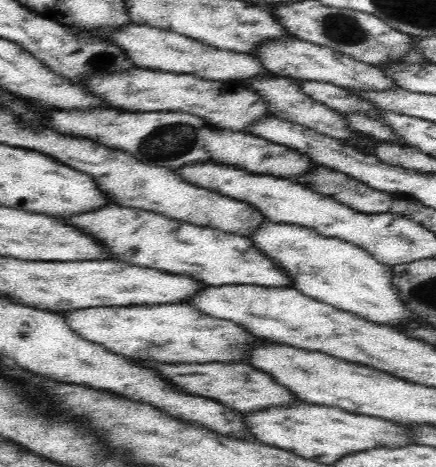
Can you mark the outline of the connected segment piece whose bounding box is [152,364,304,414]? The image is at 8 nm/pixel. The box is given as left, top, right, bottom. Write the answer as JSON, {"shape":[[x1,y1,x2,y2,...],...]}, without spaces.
{"shape":[[152,364,152,368,160,370,164,376,168,376,178,388,184,388,188,392,196,392,200,396,212,396,214,400,220,400,226,406,232,406,244,414,256,414,268,408,292,408,304,404,298,396,294,396,286,386,278,384,270,374,246,366,246,364,182,364,182,366,166,366,166,364]]}

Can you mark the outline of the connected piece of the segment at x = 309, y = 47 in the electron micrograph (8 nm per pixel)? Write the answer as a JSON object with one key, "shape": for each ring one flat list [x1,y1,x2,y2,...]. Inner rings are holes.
{"shape":[[292,35,286,41,265,43,257,53,256,59,262,61,262,65,278,77,332,84,352,92,388,92,400,88,382,69,358,62,340,52,300,41]]}

